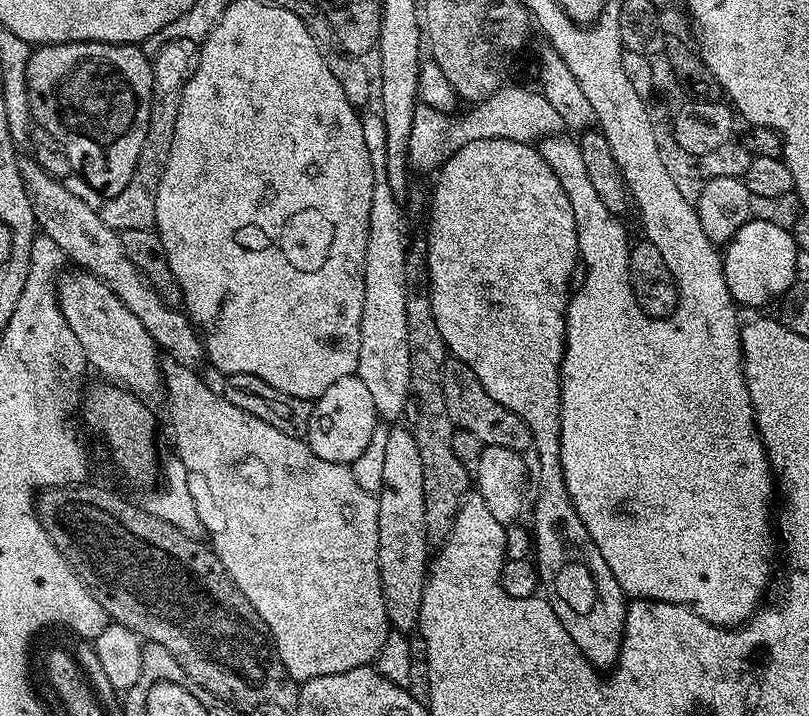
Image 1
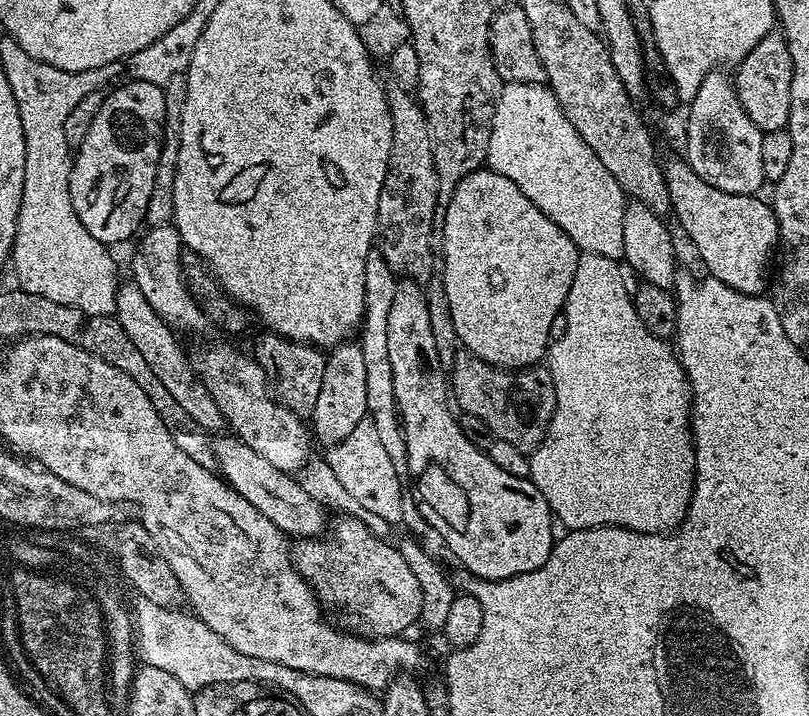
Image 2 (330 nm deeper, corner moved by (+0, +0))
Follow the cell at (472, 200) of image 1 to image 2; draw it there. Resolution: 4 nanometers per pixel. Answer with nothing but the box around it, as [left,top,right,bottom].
[442,170,581,370]

